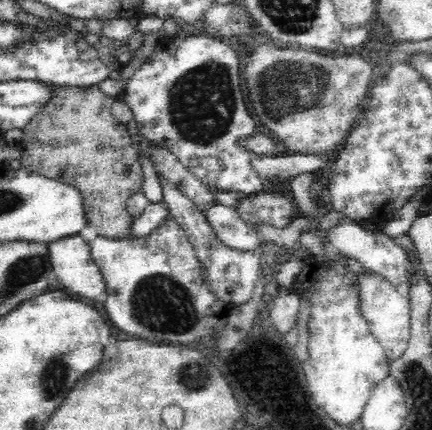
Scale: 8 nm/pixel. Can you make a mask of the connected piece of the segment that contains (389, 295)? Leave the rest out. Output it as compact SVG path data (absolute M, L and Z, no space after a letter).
M364 269L359 270L364 274L364 278L361 278L363 314L369 322L372 335L383 346L386 357L394 360L400 356L410 340L411 298L406 292L391 285L378 274Z

